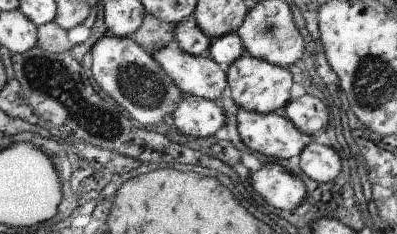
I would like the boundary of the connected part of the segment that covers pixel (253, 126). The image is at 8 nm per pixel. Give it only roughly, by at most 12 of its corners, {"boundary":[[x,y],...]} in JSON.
{"boundary":[[239,107],[237,130],[253,152],[290,159],[315,139],[282,111]]}

